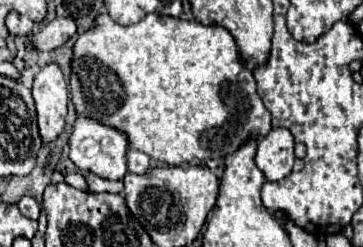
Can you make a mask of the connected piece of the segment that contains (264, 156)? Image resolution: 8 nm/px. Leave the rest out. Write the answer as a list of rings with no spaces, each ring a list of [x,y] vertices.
[[[272,129],[258,141],[256,165],[264,173],[266,181],[284,179],[294,165],[294,137],[288,129]]]

